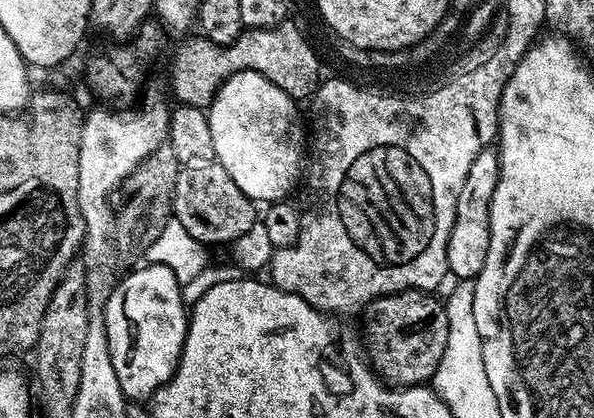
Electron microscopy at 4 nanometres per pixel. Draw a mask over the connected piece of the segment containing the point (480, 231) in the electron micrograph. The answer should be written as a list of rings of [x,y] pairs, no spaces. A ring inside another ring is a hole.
[[[488,149],[477,153],[473,165],[469,165],[469,173],[465,177],[465,185],[461,189],[461,197],[457,197],[457,213],[453,221],[453,229],[449,233],[447,246],[447,270],[456,280],[474,279],[485,269],[485,257],[489,253],[489,209],[493,189],[497,189],[499,180],[499,152]]]

